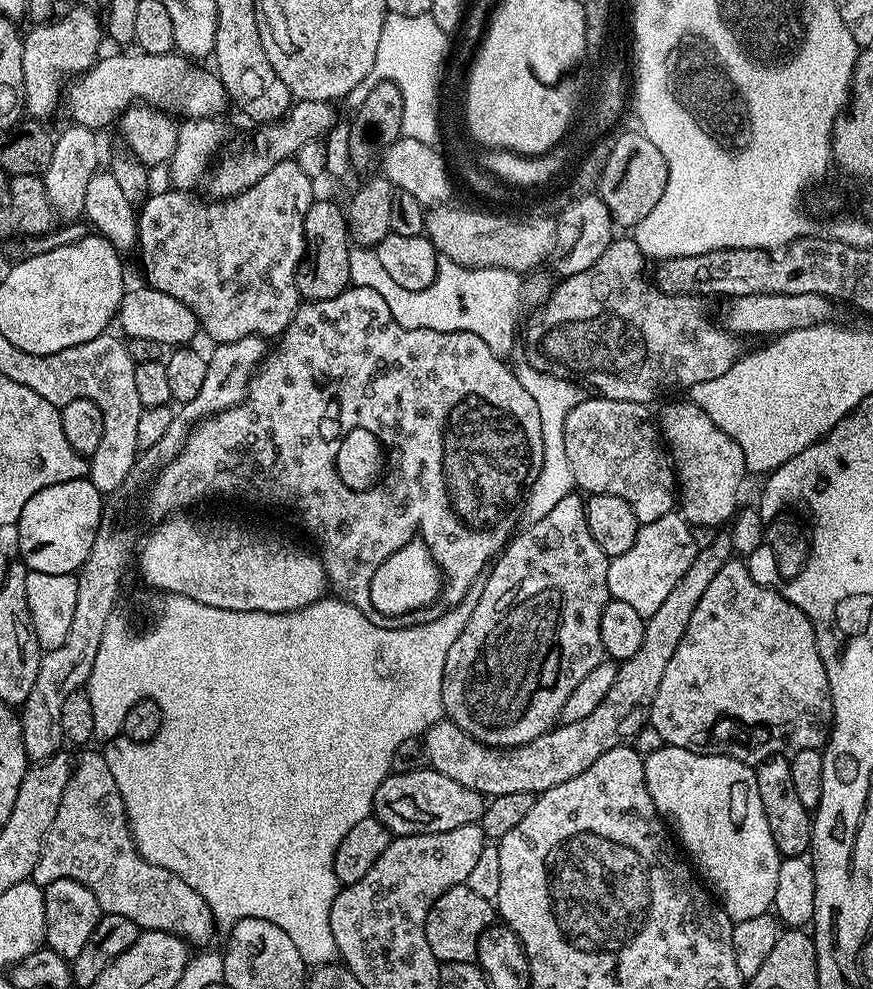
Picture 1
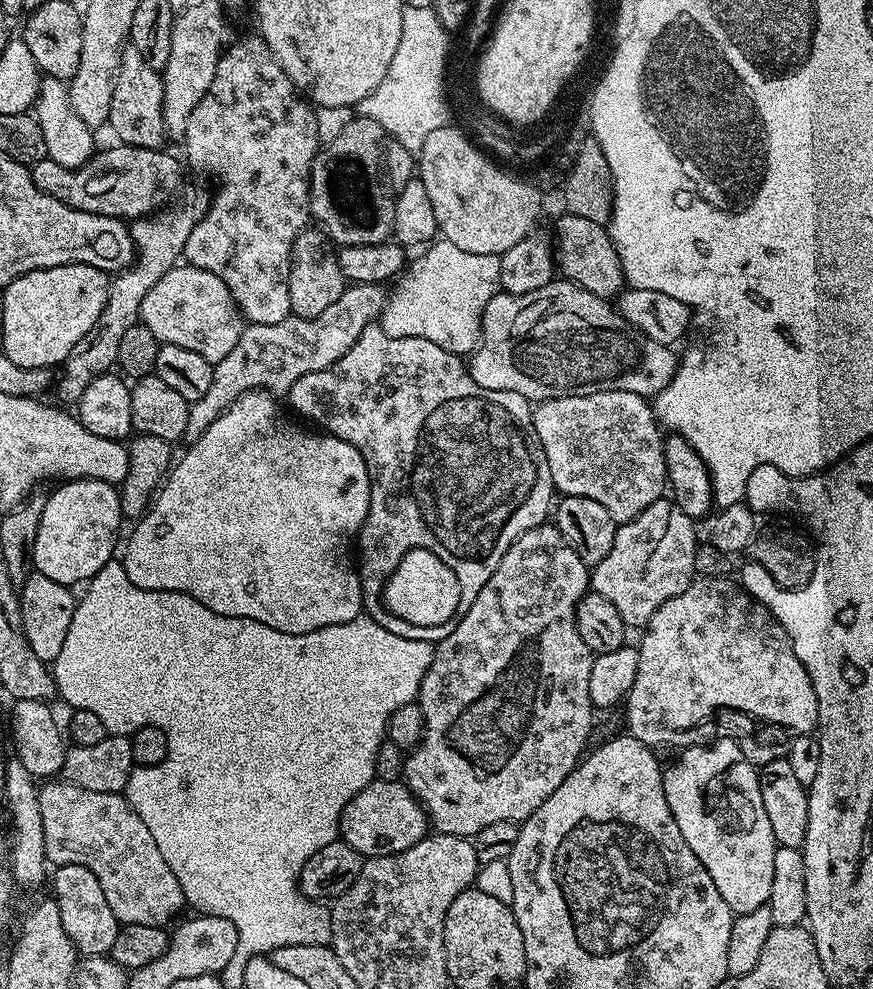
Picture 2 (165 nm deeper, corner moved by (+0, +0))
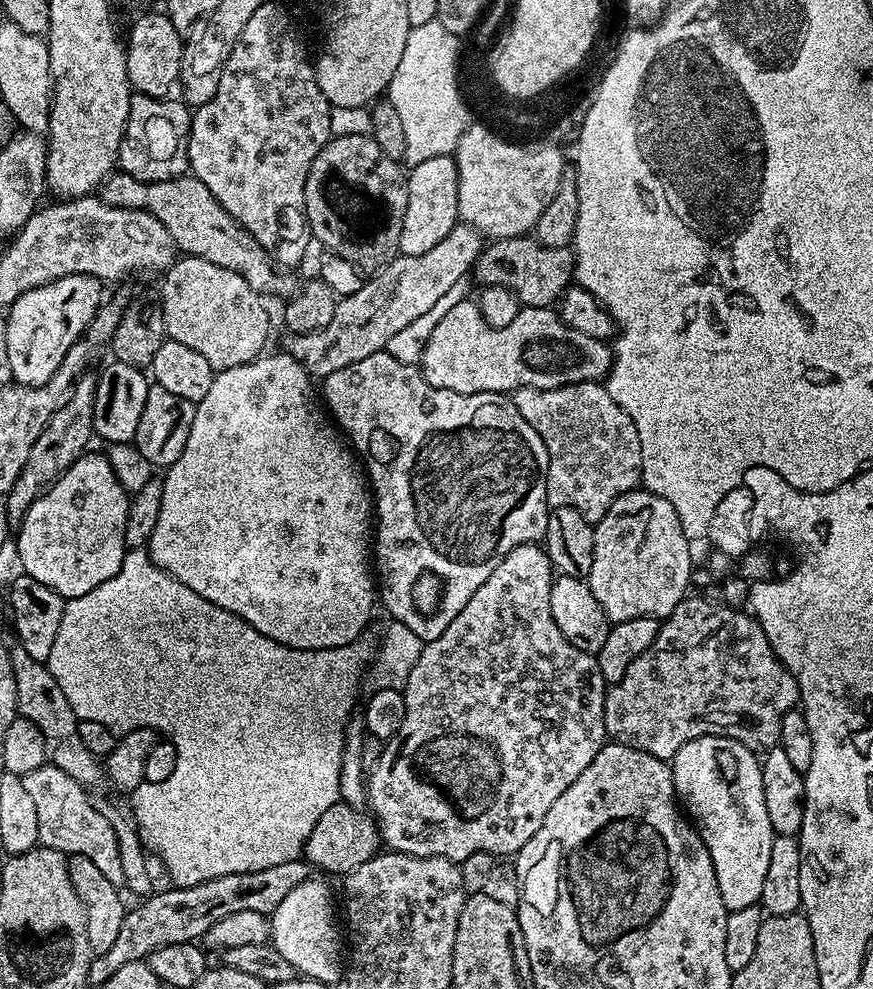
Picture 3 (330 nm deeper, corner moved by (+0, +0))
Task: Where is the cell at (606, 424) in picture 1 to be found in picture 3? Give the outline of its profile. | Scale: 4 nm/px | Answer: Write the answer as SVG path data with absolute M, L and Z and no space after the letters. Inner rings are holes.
M603 383L567 384L561 388L518 388L514 399L518 414L522 414L522 418L534 426L534 430L538 430L546 446L546 498L549 509L570 506L595 526L623 492L631 492L641 483L644 463L638 430L626 410L622 410L622 406L610 398Z

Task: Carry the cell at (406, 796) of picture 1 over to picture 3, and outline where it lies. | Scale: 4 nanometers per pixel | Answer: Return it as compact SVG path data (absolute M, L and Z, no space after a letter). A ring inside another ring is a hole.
M337 802L318 818L314 830L310 830L310 838L304 844L303 859L312 865L313 869L322 868L326 872L347 874L354 871L362 862L377 855L381 851L380 827L367 811L343 802Z

